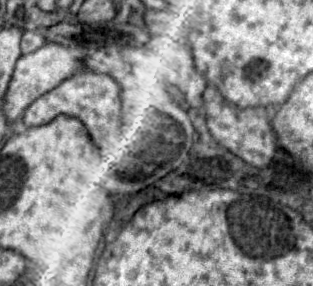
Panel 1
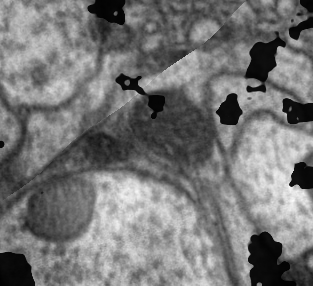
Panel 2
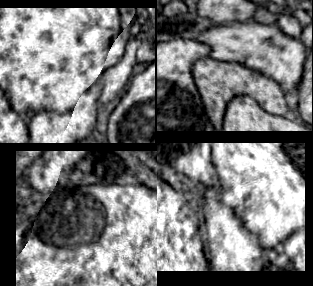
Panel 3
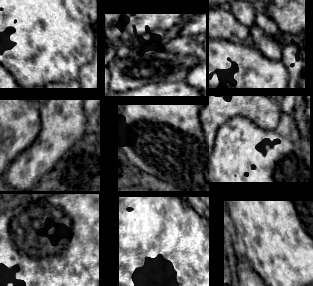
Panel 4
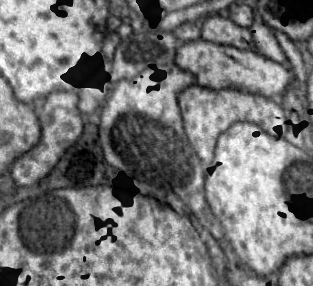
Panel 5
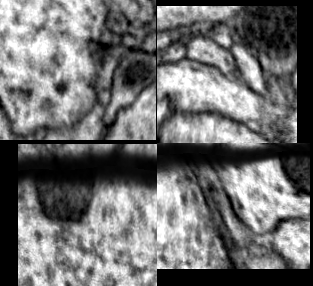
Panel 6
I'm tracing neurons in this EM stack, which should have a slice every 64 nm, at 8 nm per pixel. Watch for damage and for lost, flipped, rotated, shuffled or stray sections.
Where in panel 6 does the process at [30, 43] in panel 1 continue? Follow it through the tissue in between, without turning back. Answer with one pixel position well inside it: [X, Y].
[252, 72]

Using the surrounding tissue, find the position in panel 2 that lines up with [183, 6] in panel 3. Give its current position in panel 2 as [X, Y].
[171, 38]

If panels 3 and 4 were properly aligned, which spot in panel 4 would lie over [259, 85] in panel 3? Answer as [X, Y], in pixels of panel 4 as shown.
[253, 104]

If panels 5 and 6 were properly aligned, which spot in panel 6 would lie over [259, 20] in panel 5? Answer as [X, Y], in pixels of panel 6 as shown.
[243, 41]

